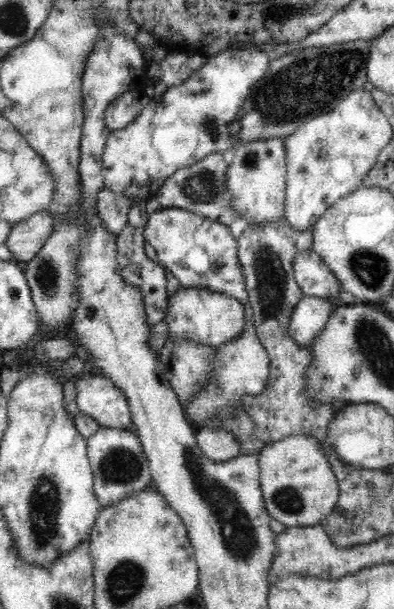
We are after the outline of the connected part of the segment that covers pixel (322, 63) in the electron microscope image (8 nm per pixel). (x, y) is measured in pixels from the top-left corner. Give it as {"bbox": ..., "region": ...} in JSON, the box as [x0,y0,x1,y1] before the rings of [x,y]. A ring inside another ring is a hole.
{"bbox":[229,40,370,144],"region":[[[353,40],[326,47],[312,46],[273,58],[269,70],[252,86],[243,108],[239,110],[237,118],[229,128],[229,133],[237,139],[237,144],[239,141],[285,138],[293,134],[302,124],[317,118],[320,114],[330,113],[338,103],[349,96],[349,93],[368,82],[367,64],[370,51],[368,44],[369,40]]]}

